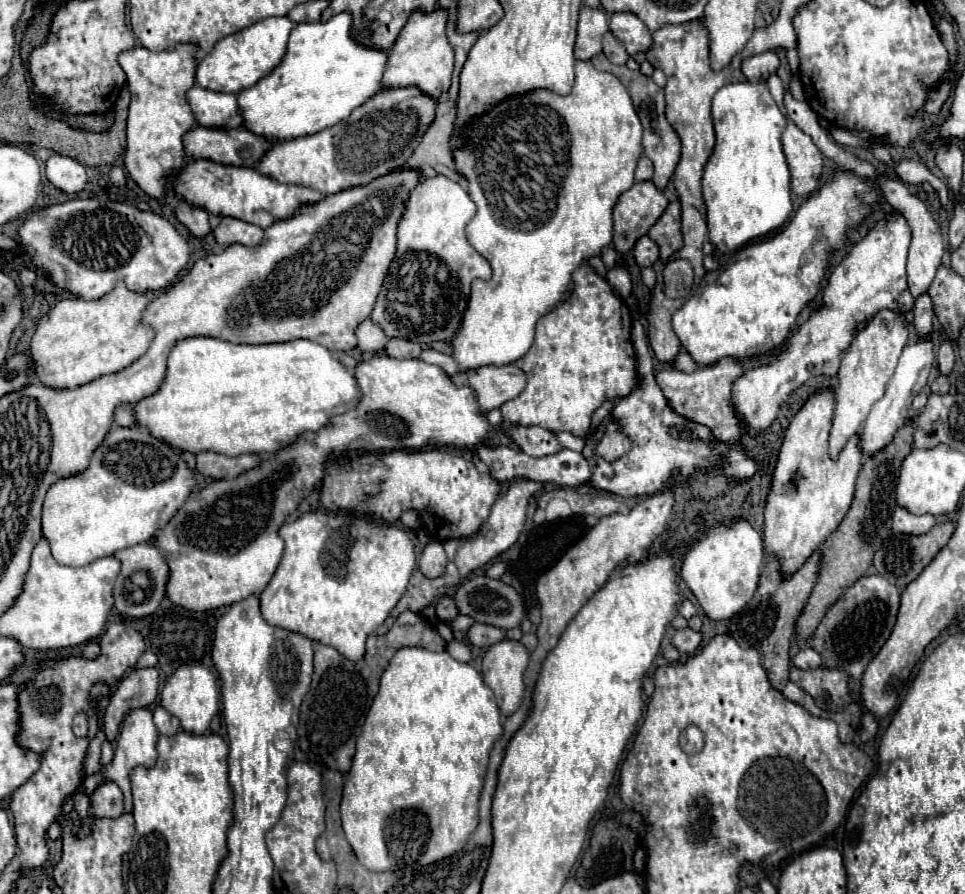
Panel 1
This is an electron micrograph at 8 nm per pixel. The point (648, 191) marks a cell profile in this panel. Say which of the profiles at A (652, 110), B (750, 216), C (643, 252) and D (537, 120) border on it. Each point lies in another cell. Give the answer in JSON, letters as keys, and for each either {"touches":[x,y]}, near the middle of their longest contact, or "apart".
{"A":{"touches":[656,185]},"B":"apart","C":{"touches":[636,241]},"D":{"touches":[613,210]}}

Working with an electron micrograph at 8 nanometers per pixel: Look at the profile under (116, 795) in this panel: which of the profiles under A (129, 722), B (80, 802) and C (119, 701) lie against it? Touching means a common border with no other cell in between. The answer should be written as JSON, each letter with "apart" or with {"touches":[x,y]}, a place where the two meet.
{"A":{"touches":[120,790]},"B":{"touches":[88,806]},"C":"apart"}

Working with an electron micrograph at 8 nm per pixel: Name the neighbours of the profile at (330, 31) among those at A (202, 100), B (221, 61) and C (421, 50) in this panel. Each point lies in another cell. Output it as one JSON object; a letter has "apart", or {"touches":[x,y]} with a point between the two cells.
{"A":{"touches":[240,109]},"B":{"touches":[274,67]},"C":{"touches":[385,67]}}

